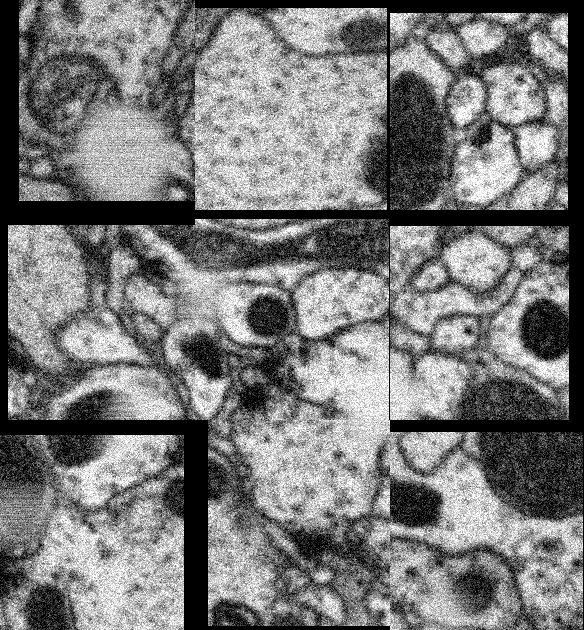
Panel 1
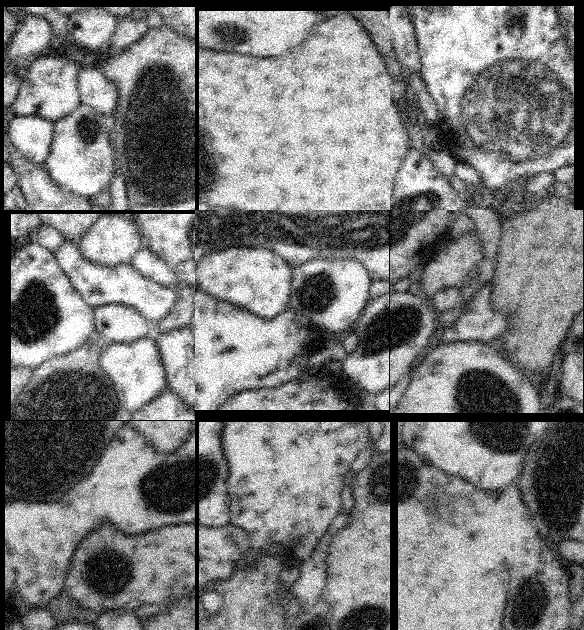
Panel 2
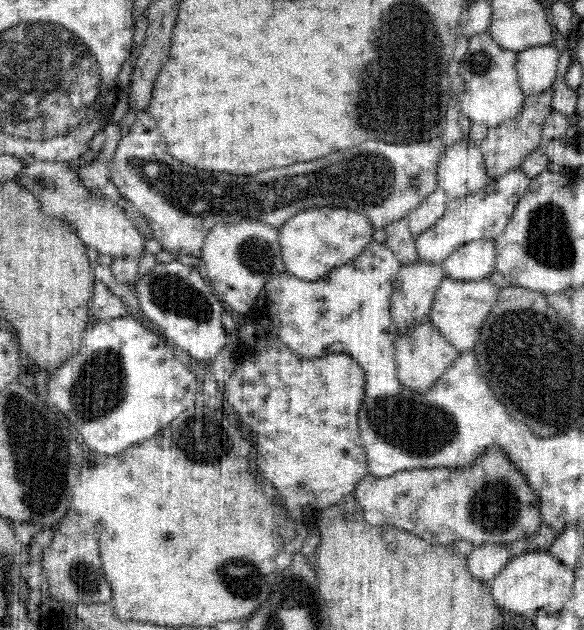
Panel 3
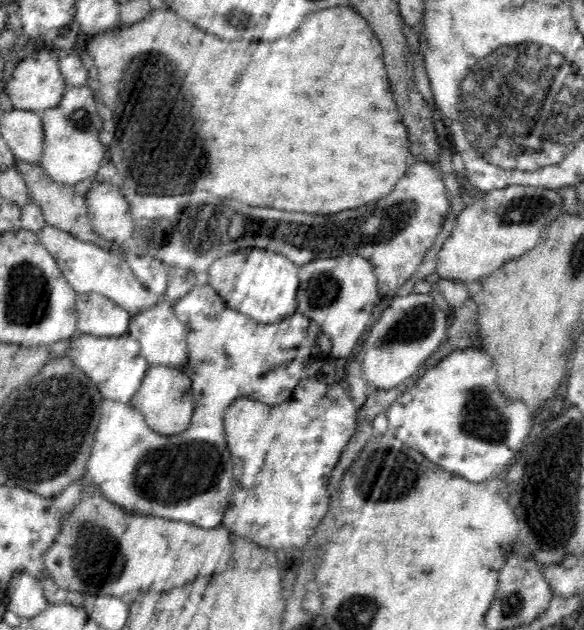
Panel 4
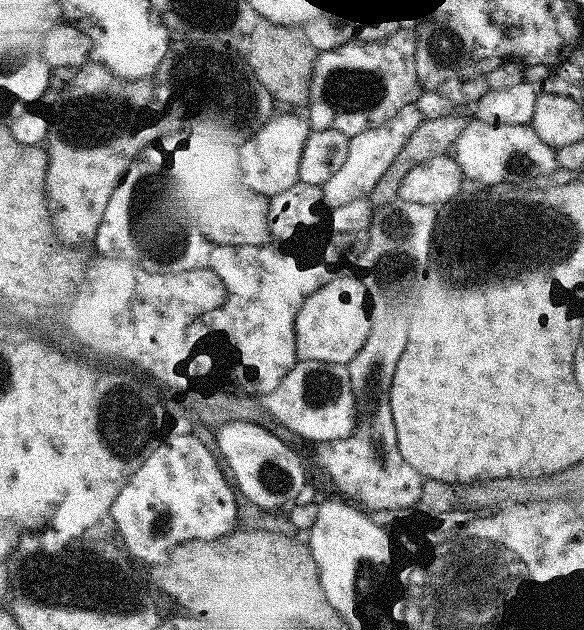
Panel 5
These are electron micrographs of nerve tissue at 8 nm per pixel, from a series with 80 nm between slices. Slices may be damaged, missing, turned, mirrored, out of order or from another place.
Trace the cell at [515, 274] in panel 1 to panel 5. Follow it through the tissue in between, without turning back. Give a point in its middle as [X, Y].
[369, 153]

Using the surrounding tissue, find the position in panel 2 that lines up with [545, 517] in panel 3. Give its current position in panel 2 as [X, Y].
[55, 579]

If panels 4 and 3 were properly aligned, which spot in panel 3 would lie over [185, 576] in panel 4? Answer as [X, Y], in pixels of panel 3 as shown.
[411, 524]

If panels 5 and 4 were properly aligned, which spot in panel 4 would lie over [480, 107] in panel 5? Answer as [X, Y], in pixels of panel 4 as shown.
[28, 163]

